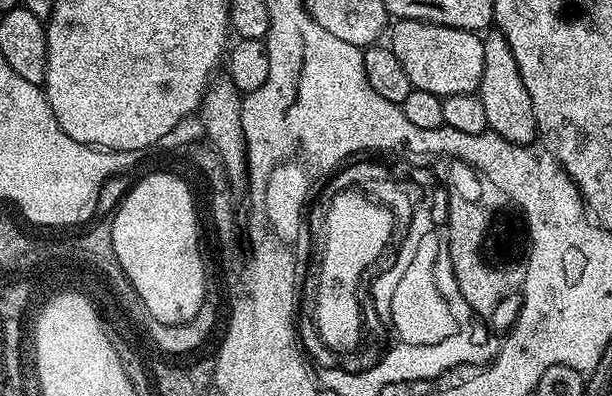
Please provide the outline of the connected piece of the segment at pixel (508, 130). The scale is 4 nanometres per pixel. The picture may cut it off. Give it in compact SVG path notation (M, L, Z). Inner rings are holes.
M497 32L490 33L482 40L484 76L480 76L477 96L484 100L484 113L488 115L488 127L493 133L504 136L504 140L512 144L529 146L539 137L532 96L528 96L528 88L524 88L524 80L520 80L520 68L516 68L516 56L512 56L506 37Z

